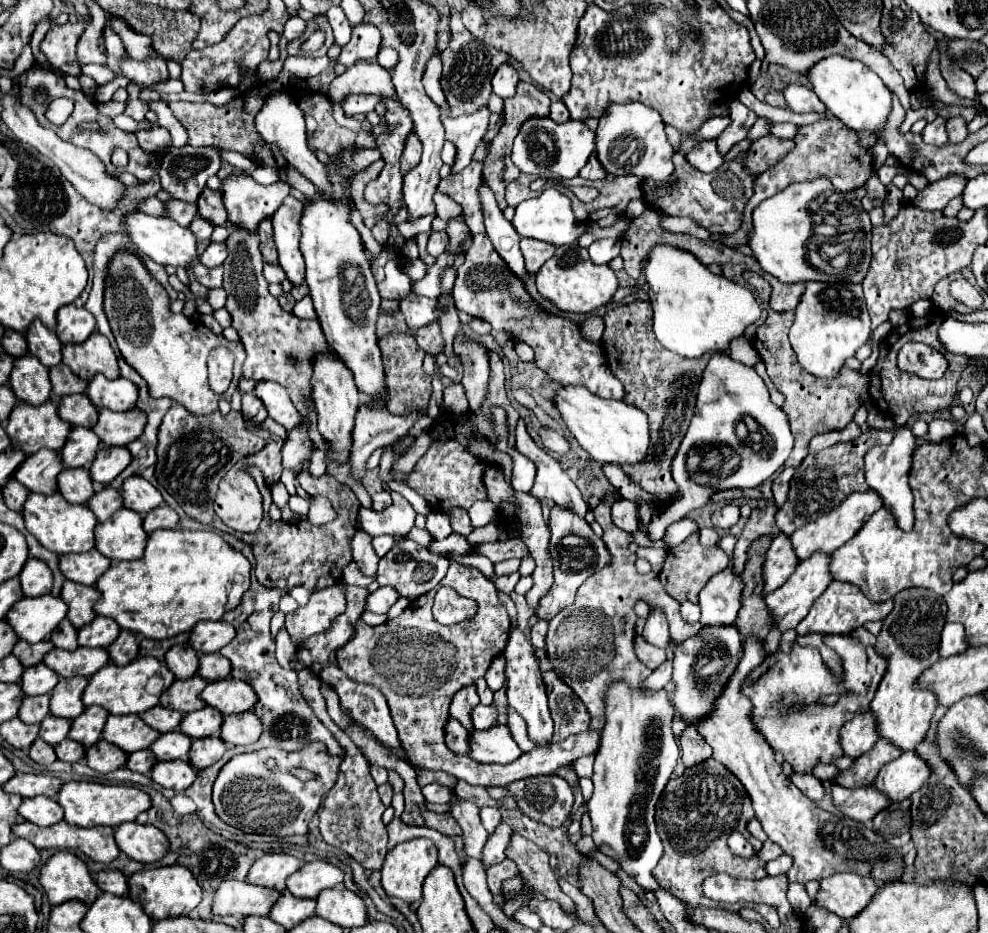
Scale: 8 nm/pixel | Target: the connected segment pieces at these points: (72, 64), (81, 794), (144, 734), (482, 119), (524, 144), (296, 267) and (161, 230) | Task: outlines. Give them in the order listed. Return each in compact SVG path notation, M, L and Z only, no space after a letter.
M85 22L65 24L65 26L51 26L45 40L41 42L39 50L45 54L49 66L63 74L81 76L81 64L75 56L75 46L81 30L85 30Z
M67 782L61 786L55 802L65 812L65 822L71 826L91 828L91 826L119 826L127 820L135 820L139 812L149 810L149 796L133 786L123 784L95 784L95 782Z
M109 716L101 736L127 754L145 750L159 738L159 734L145 726L139 716Z
M485 108L473 116L459 116L459 118L445 116L445 112L443 112L441 122L445 128L445 138L449 142L453 142L457 148L455 164L451 168L451 174L457 174L471 164L473 152L475 152L477 144L483 140L487 122L489 122L489 110Z
M533 118L525 122L525 126L521 126L513 144L511 158L523 174L533 174L541 178L575 178L593 152L595 132L589 130L585 122L569 120L565 124L557 124L551 118Z
M287 196L281 208L271 216L273 230L275 230L275 246L279 252L279 266L285 270L287 280L293 286L301 286L305 280L305 262L299 250L299 218L301 218L303 204Z
M129 212L125 218L123 218L123 228L127 232L127 236L131 238L131 242L135 244L135 248L149 256L153 262L157 264L171 264L171 266L191 266L193 272L197 274L197 280L205 286L205 288L221 288L221 276L223 276L223 268L217 268L217 270L205 270L205 266L199 264L199 258L195 254L195 240L193 240L193 234L189 228L183 228L183 226L177 226L177 222L169 220L169 218L155 218L155 216L149 216L145 212Z

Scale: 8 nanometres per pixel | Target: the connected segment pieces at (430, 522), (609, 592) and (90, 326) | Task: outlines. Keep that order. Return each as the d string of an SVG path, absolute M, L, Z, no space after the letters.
M431 512L427 516L427 530L435 540L443 540L453 532L447 514L441 514L441 512Z
M607 492L601 504L593 510L595 520L603 528L603 542L609 548L613 560L605 570L593 574L589 580L583 582L583 586L577 590L577 600L573 606L567 606L549 622L547 632L547 656L553 664L553 670L561 676L561 680L573 688L573 692L583 700L587 706L591 718L601 718L605 714L605 696L607 688L613 682L627 682L631 688L637 688L651 670L645 668L635 652L633 652L633 640L635 640L635 620L637 614L633 606L643 600L649 604L651 610L659 608L665 612L671 638L675 642L685 642L687 638L701 632L701 624L689 624L679 614L679 602L673 600L661 586L657 574L639 574L635 568L637 556L629 552L629 542L635 542L639 546L655 548L668 548L662 540L651 541L648 534L637 531L635 534L625 534L621 528L617 528L611 520L611 504L615 502L615 492Z
M67 304L57 312L55 334L63 344L85 342L89 334L93 334L93 330L95 330L95 318L85 308Z

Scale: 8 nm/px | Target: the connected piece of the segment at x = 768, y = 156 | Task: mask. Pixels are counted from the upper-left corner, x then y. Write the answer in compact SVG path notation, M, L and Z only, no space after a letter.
M771 134L755 140L743 160L745 172L759 176L761 172L773 168L785 156L785 152L789 152L791 148L793 148L791 140L781 140Z

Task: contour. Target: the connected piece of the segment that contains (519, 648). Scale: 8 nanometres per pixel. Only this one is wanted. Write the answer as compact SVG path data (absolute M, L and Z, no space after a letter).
M511 626L511 634L509 634L509 642L503 652L503 658L505 658L505 676L507 676L507 702L513 710L517 710L525 718L529 738L537 746L543 746L553 736L553 720L547 708L545 684L539 672L539 662L535 658L535 648L531 640L523 634L523 630L519 630L517 626Z

